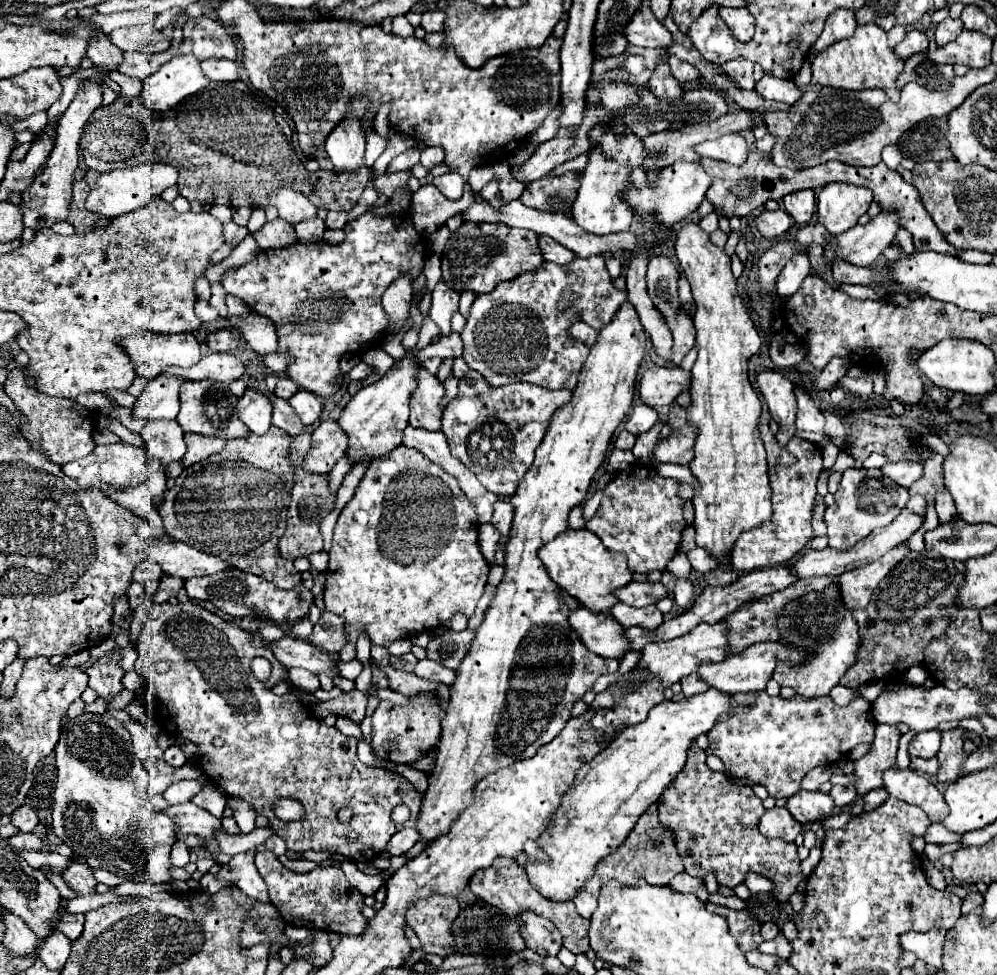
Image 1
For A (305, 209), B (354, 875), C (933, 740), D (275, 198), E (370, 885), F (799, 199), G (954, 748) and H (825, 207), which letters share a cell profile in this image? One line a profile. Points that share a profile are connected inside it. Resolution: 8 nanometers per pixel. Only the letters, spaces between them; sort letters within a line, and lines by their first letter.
A D
B E
C
F
G
H

